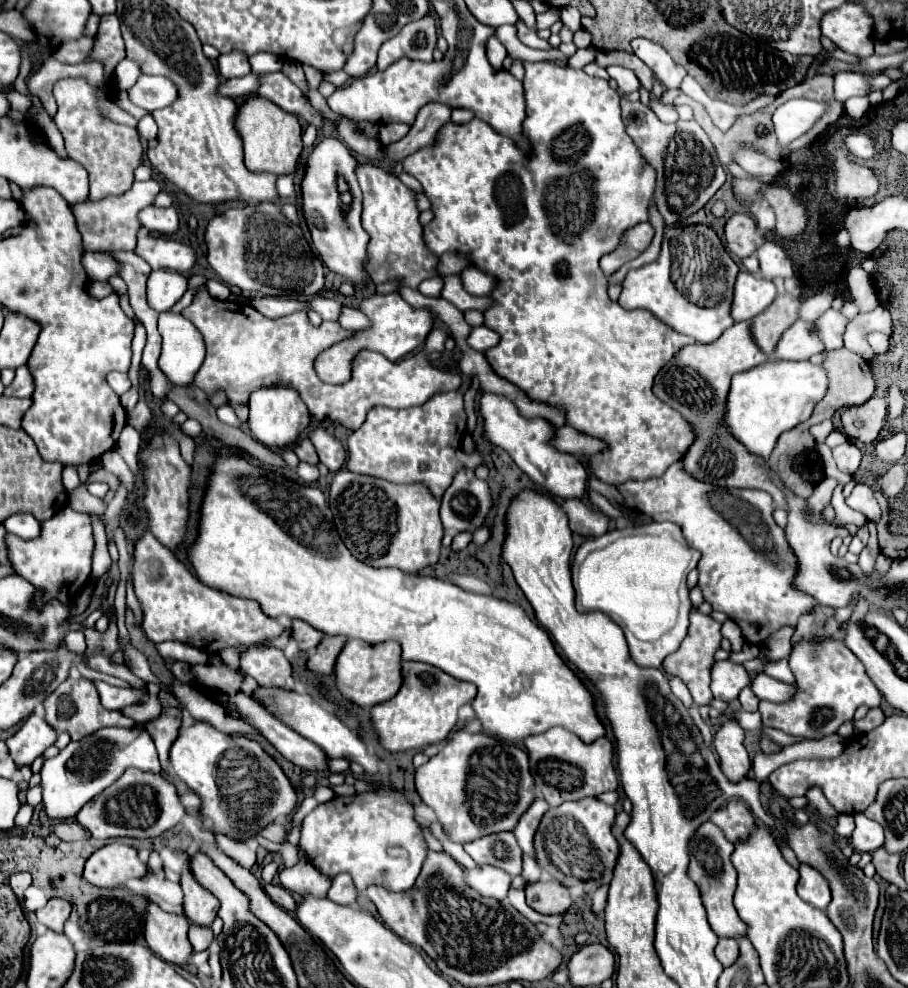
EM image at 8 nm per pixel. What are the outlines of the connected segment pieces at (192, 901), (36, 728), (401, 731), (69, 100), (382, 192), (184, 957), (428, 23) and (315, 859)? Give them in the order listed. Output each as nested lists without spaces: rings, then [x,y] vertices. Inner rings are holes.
[[[188,861],[184,865],[184,869],[182,869],[180,883],[182,883],[182,889],[184,889],[184,911],[186,911],[186,917],[196,925],[210,925],[216,919],[220,903],[208,889],[204,889],[194,879]]]
[[[32,713],[20,729],[8,737],[8,749],[18,767],[30,765],[38,755],[42,755],[58,737],[58,731],[46,723],[44,717]]]
[[[404,661],[402,665],[404,683],[400,691],[390,701],[378,703],[372,709],[374,727],[388,751],[418,749],[444,741],[458,721],[458,709],[476,697],[474,683],[458,681],[434,665],[418,661]]]
[[[60,79],[54,85],[54,97],[58,103],[58,113],[54,123],[64,137],[66,151],[70,159],[78,161],[89,174],[89,196],[92,201],[100,201],[110,195],[126,193],[134,183],[134,169],[142,159],[142,143],[138,131],[126,125],[118,125],[98,111],[98,91],[86,79]]]
[[[358,163],[356,177],[362,189],[362,227],[370,235],[366,267],[374,283],[402,277],[404,287],[418,289],[420,281],[438,275],[438,257],[424,243],[424,227],[418,221],[420,211],[416,193],[408,189],[396,175],[376,163]]]
[[[150,903],[144,919],[144,937],[148,947],[164,961],[174,965],[188,965],[194,949],[188,941],[188,919],[162,911]]]
[[[430,15],[426,19],[418,19],[402,27],[402,31],[386,41],[378,53],[378,71],[384,71],[394,61],[408,57],[416,61],[432,61],[432,53],[436,49],[436,23]]]
[[[388,785],[380,793],[334,797],[318,805],[306,815],[298,845],[318,871],[330,877],[350,873],[358,891],[374,883],[386,883],[390,891],[408,891],[422,869],[428,847],[420,825],[414,821],[412,803]]]

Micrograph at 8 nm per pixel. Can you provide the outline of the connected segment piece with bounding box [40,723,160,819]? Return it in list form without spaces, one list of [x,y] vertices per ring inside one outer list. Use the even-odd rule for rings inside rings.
[[[144,723],[134,727],[106,727],[98,729],[82,741],[70,741],[56,757],[48,759],[40,771],[42,775],[42,801],[50,819],[72,819],[78,809],[84,807],[92,797],[110,787],[126,769],[136,767],[142,771],[160,771],[160,761],[152,735]]]

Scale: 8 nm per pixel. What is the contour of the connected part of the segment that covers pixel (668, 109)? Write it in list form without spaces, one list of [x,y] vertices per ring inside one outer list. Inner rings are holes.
[[[652,99],[650,105],[652,105],[652,111],[654,111],[662,121],[666,121],[666,123],[676,123],[676,121],[678,121],[678,113],[676,113],[676,105],[674,105],[674,103],[666,105],[666,103],[662,103],[662,99]]]

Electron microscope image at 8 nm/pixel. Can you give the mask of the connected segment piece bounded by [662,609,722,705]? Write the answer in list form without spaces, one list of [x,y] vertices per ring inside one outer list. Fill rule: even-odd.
[[[692,609],[692,613],[690,613],[690,631],[688,631],[686,639],[682,641],[680,649],[674,651],[672,655],[668,655],[662,663],[664,673],[668,673],[672,677],[680,677],[686,683],[686,687],[690,689],[696,705],[710,705],[710,699],[712,699],[710,669],[714,665],[714,653],[720,649],[720,641],[722,641],[720,627],[722,627],[722,623],[714,621],[710,615],[704,615],[698,609]]]

